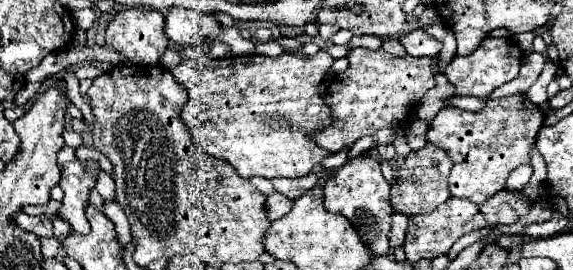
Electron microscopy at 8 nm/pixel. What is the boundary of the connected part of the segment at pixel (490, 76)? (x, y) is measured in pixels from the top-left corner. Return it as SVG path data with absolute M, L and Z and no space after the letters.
M486 38L472 54L468 56L456 56L444 70L450 84L454 86L454 94L458 96L476 96L476 98L488 98L494 88L502 86L504 82L510 82L518 76L522 64L522 52L510 38Z

